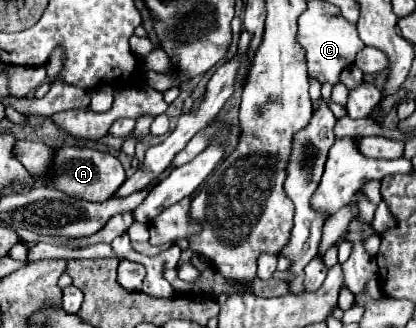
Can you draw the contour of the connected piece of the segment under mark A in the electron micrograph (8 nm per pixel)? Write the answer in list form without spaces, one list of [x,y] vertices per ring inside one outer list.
[[[59,148],[55,152],[55,184],[53,188],[73,196],[73,198],[81,198],[81,200],[89,200],[89,202],[103,202],[105,198],[111,198],[111,194],[117,192],[117,188],[125,182],[125,170],[121,166],[121,162],[109,154],[109,152],[101,152],[101,150],[91,150],[91,148]]]

